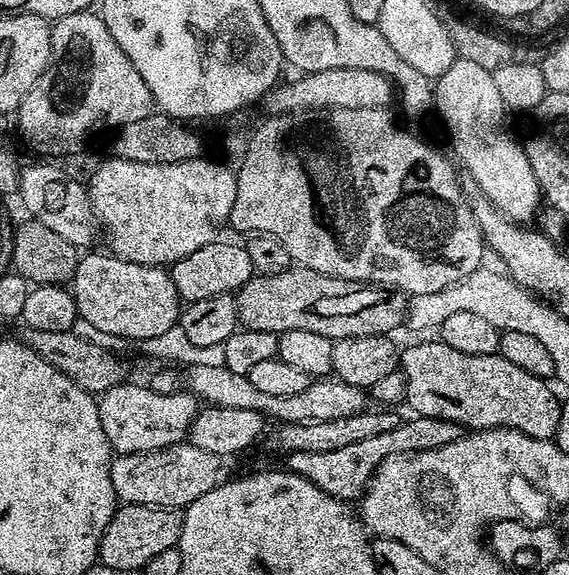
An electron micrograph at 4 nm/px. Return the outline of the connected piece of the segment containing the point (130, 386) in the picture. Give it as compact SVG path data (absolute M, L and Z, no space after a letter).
M131 381L119 383L118 386L103 392L99 396L98 406L101 427L106 433L108 444L112 447L113 452L122 455L133 455L139 451L157 451L163 447L169 447L181 442L185 438L188 426L192 423L192 418L196 416L198 410L197 400L187 393L162 396L159 393L152 392L146 385L140 384L139 387L138 384L131 383Z

